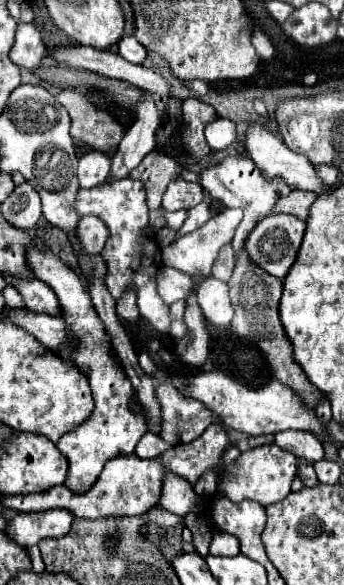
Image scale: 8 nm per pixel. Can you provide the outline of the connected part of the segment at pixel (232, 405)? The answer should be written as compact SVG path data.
M220 370L210 372L198 372L194 378L190 378L190 386L186 390L178 390L182 396L190 396L194 400L204 402L216 416L220 416L224 426L230 426L234 430L240 430L248 436L262 436L262 434L278 434L282 430L308 430L314 434L322 434L322 424L318 416L310 410L306 410L300 402L300 398L282 382L274 380L258 390L252 390L248 386L242 386L228 374Z

